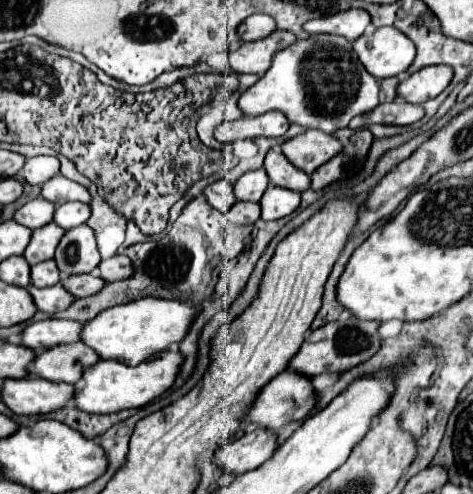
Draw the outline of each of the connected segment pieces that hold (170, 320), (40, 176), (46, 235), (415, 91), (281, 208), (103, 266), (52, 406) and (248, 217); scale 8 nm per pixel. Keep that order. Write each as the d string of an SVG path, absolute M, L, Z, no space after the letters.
M140 298L136 302L128 302L128 304L120 304L120 306L114 306L114 308L108 308L104 312L100 312L94 320L86 322L84 328L82 328L82 342L90 348L94 348L102 360L118 360L118 362L124 362L124 364L130 364L130 366L136 366L144 360L148 360L152 354L158 354L158 352L164 352L170 344L180 344L188 330L190 330L190 324L194 320L194 316L200 312L200 306L188 302L188 300L170 300L170 298Z
M34 156L28 158L22 168L22 178L28 184L44 184L60 174L60 162L56 156Z
M50 222L48 226L42 226L38 230L34 230L32 234L32 240L24 252L26 260L30 266L38 264L38 262L44 262L44 260L50 260L54 250L56 250L56 242L60 242L60 238L66 234L64 228L56 226L54 222Z
M446 64L426 66L414 72L408 80L400 82L398 94L412 104L424 104L430 98L436 98L454 78L454 70Z
M270 184L260 200L260 206L262 206L262 220L278 220L290 216L300 206L300 194Z
M112 256L108 260L102 260L98 264L100 270L100 278L104 278L106 282L116 282L116 280L124 280L130 278L134 274L132 270L132 262L128 256Z
M22 378L4 382L2 400L14 414L42 416L68 406L72 402L72 394L72 384L50 382L44 378Z
M236 202L228 210L226 218L232 224L254 224L260 218L260 206L256 202Z

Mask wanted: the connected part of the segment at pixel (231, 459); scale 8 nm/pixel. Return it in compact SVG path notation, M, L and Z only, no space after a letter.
M258 428L234 440L232 444L222 446L214 458L216 458L216 464L222 466L228 474L238 476L262 466L266 458L272 458L272 452L276 452L278 446L280 446L280 440L276 432Z

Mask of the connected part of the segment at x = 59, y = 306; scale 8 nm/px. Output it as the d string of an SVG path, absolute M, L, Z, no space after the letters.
M30 284L28 292L32 294L38 310L48 312L48 314L56 314L60 310L66 310L76 300L72 294L68 294L68 290L64 290L62 284L48 286L48 288L34 288Z

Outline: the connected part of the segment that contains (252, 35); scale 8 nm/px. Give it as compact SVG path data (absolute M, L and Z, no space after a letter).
M254 14L254 16L248 16L240 24L238 34L240 34L240 38L244 42L254 42L254 40L266 38L274 30L276 30L276 22L270 16L266 16L266 14Z

